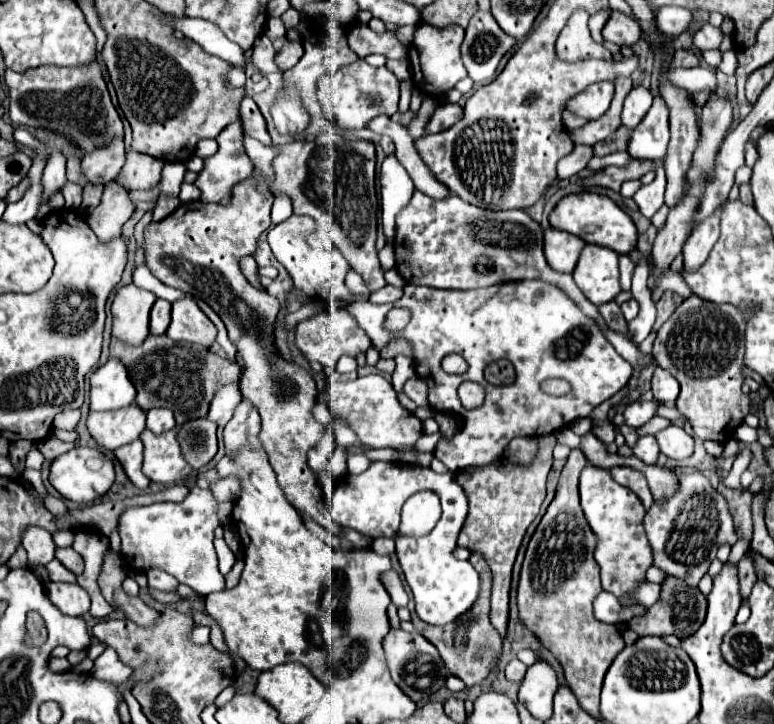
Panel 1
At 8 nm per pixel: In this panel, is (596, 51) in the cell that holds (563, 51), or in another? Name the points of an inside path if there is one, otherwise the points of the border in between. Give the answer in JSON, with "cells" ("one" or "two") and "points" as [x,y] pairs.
{"cells":"one","points":[[561,50],[563,41]]}

